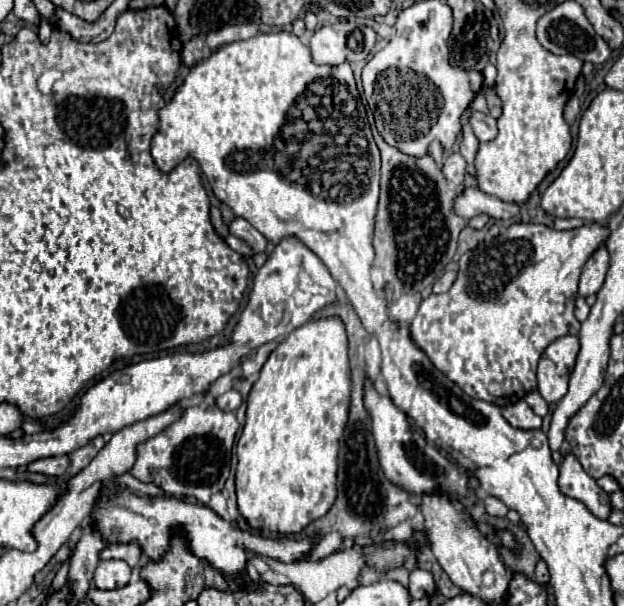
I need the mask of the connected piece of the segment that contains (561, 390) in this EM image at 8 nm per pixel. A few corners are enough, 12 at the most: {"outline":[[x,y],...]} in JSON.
{"outline":[[564,335],[542,353],[538,391],[548,403],[566,395],[578,337]]}

